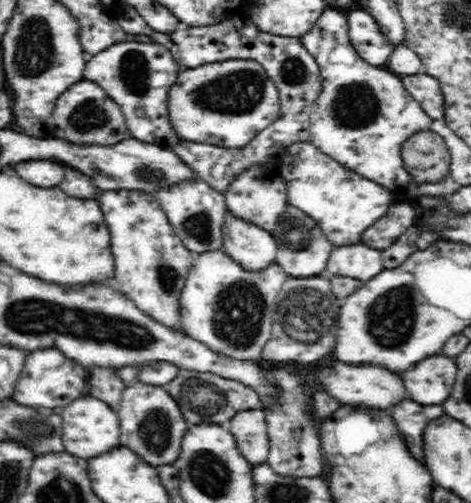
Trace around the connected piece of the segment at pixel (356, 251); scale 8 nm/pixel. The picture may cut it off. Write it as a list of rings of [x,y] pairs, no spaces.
[[[354,243],[354,246],[336,246],[328,262],[328,272],[338,276],[350,276],[358,280],[370,280],[384,270],[381,250]]]

